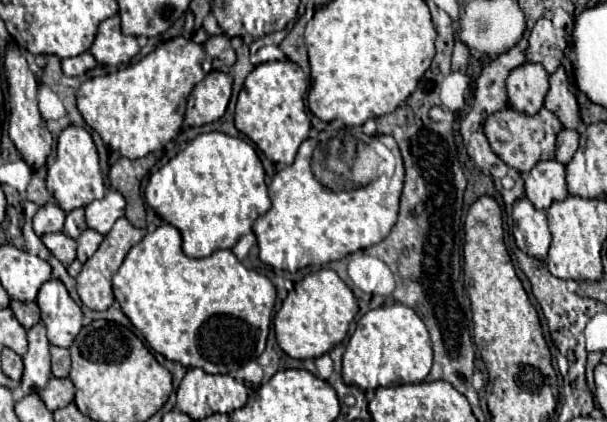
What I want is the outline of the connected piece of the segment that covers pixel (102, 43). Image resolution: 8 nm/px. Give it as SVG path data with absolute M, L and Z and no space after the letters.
M113 16L99 24L97 38L89 50L99 64L129 64L139 52L135 36L121 32L121 18Z

